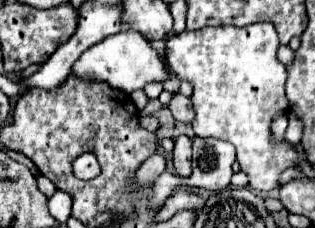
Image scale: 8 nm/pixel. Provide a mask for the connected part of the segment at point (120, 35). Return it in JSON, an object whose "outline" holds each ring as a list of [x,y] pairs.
{"outline":[[[121,30],[103,42],[91,46],[81,58],[73,64],[73,72],[79,78],[91,78],[99,82],[111,84],[111,88],[119,88],[127,94],[141,90],[147,82],[165,82],[169,78],[169,68],[159,58],[157,50],[147,42],[147,38],[137,30]]]}

